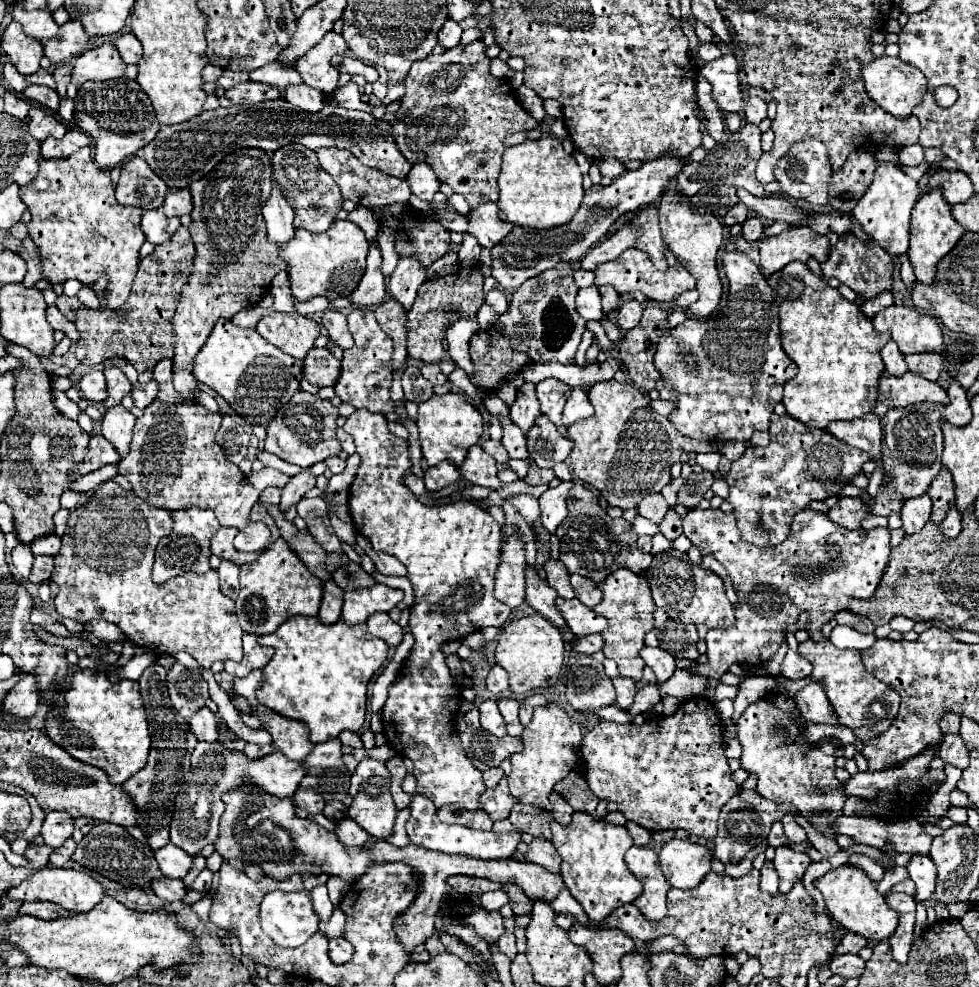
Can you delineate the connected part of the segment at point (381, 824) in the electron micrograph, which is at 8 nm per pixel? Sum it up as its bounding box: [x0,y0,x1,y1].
[347,777,397,839]

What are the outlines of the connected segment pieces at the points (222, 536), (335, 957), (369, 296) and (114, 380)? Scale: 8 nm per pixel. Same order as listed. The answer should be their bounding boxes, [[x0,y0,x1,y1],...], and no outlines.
[[211,527,259,565],[329,937,353,965],[349,245,387,307],[103,367,131,409]]

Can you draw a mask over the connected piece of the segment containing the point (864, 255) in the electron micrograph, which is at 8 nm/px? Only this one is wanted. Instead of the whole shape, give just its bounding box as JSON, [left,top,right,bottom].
[821,233,893,299]

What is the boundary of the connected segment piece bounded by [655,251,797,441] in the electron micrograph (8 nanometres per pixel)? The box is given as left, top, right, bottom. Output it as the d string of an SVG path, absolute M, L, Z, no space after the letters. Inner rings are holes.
M725 251L723 267L729 277L731 295L727 301L727 311L705 321L705 327L693 327L693 319L667 329L657 343L655 367L663 373L665 387L679 391L675 399L675 409L669 415L671 423L685 437L699 441L749 441L753 431L767 431L773 407L783 397L783 385L797 373L797 365L787 357L779 343L779 303L773 299L771 287L761 273L761 269L743 251ZM683 349L691 351L695 357L695 367L687 363Z

